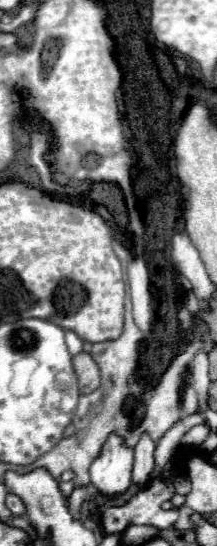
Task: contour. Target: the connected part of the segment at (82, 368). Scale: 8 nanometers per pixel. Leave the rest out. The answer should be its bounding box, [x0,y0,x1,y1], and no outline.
[74,353,100,393]

